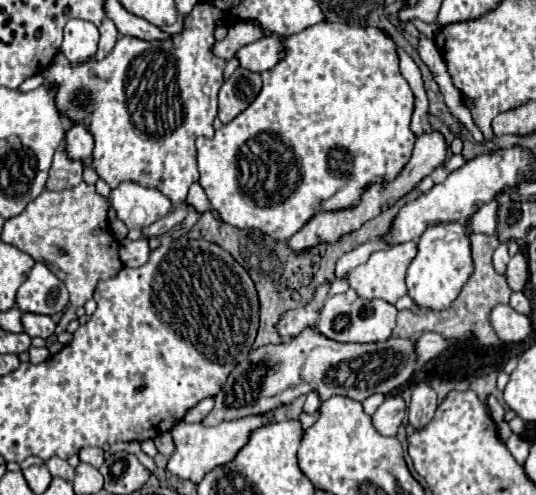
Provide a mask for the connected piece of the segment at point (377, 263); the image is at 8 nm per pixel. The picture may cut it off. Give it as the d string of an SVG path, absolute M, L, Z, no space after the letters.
M404 242L404 244L396 244L388 250L372 252L372 256L366 264L360 264L350 272L350 276L348 276L350 286L358 292L360 298L368 298L368 300L382 298L382 300L394 304L398 298L402 298L408 292L404 276L406 276L406 270L408 270L410 262L414 260L414 256L416 256L416 242Z

